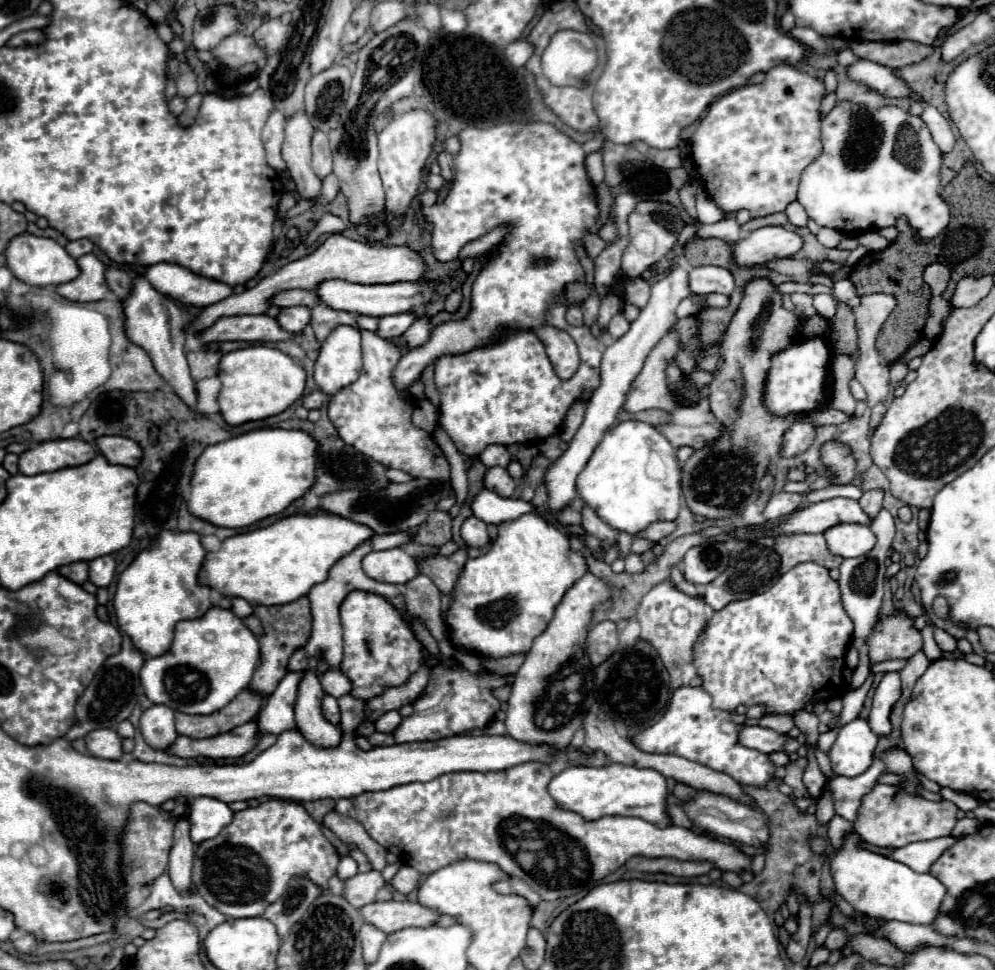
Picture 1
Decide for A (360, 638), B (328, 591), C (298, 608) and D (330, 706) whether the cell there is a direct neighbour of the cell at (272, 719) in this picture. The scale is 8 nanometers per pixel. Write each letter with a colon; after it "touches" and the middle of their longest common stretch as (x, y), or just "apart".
A: apart
B: touches (294, 671)
C: touches (276, 687)
D: apart

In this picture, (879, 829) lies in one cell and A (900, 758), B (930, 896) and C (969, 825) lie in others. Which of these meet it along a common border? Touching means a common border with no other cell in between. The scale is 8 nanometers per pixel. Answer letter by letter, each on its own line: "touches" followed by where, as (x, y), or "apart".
A: touches (907, 791)
B: touches (859, 837)
C: touches (953, 827)

